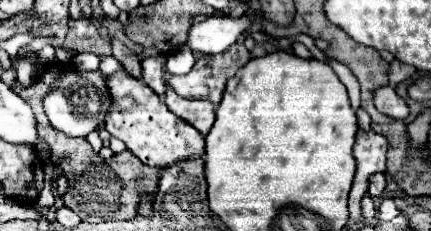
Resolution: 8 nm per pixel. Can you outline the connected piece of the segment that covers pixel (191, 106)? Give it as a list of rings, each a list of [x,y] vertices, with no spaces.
[[[167,88],[165,104],[175,116],[193,124],[203,136],[215,124],[215,110],[213,110],[213,104],[207,100],[185,100],[185,98],[179,98],[173,88]]]

